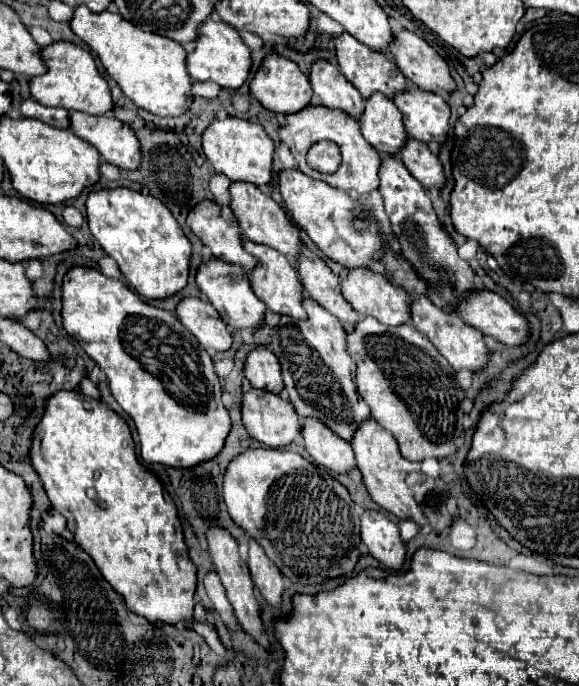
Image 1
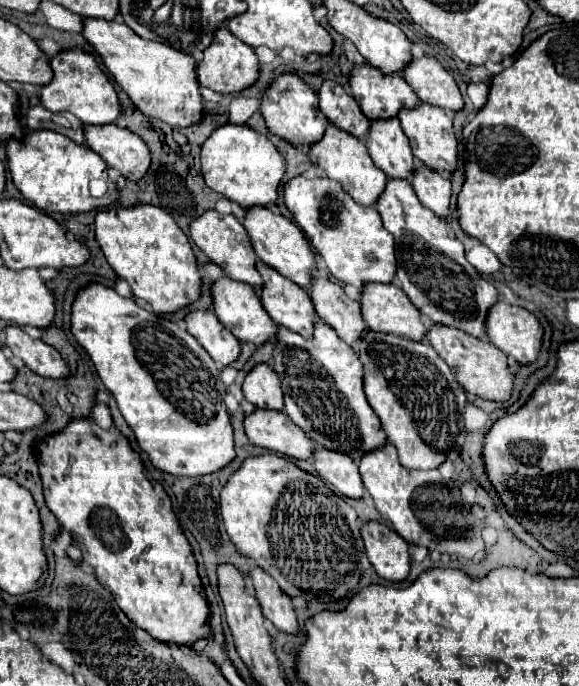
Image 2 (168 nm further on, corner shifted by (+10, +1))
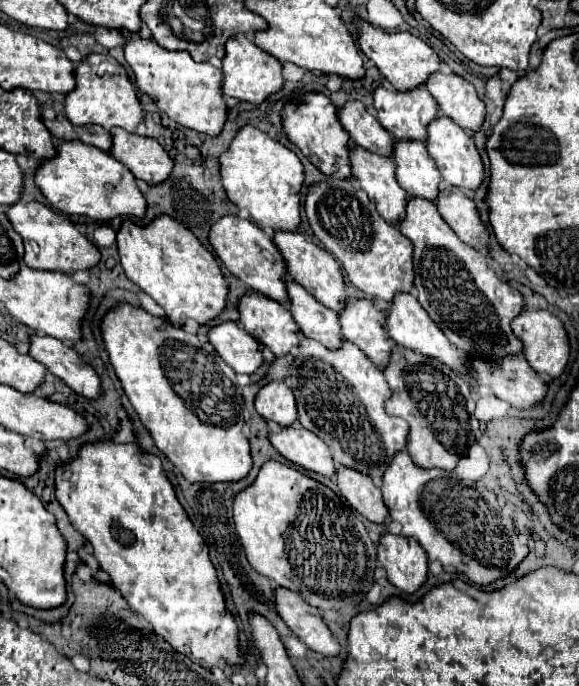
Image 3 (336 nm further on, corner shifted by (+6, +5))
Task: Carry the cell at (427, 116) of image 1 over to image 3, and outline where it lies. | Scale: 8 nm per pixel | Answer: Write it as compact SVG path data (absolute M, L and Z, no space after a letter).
M440 116L438 122L430 124L430 138L426 142L426 148L430 150L430 156L434 158L434 162L438 164L438 170L446 184L458 186L458 188L468 188L472 192L482 184L482 180L484 180L482 158L480 158L474 142L466 134L466 130L458 128L458 124L450 122L450 118Z

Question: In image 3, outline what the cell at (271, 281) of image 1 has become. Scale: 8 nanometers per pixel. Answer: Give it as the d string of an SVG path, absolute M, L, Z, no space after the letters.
M286 282L286 284L288 284L288 296L290 296L288 308L294 320L298 322L298 326L302 328L302 334L306 338L312 338L324 344L328 350L340 348L344 334L338 322L338 314L322 306L308 290L298 286L296 282Z

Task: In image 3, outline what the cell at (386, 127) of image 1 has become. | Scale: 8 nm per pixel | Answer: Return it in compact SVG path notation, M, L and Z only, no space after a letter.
M398 142L394 146L396 178L410 198L424 198L436 204L442 176L422 142Z

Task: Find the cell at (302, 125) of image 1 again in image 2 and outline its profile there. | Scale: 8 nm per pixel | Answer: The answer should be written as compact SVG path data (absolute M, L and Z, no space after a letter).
M328 124L324 136L318 142L314 142L312 146L308 146L308 158L312 160L312 166L316 166L318 170L324 170L330 180L340 182L342 188L358 204L364 204L364 206L374 204L386 186L386 174L382 174L382 170L378 170L374 166L374 162L370 162L364 142L358 140L356 136L340 130L338 126Z

